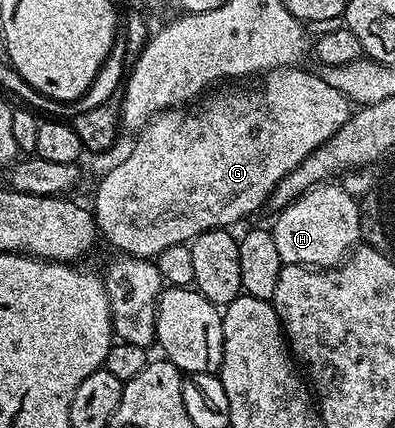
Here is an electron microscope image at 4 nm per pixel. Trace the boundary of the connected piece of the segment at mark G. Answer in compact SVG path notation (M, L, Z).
M288 67L286 69L271 69L262 74L263 85L255 85L252 89L227 89L224 93L212 92L202 103L194 107L180 107L167 109L164 113L151 118L142 129L138 130L135 141L135 150L124 161L119 161L99 181L95 189L95 228L101 231L101 237L108 241L113 248L119 249L120 254L129 257L145 257L148 259L158 258L159 253L169 243L169 239L176 233L179 239L194 239L210 229L226 229L235 227L238 221L251 217L262 205L266 206L271 200L271 193L297 167L307 156L327 142L333 134L346 123L353 112L352 102L337 87L329 87L329 83L318 72L310 73L304 67Z

